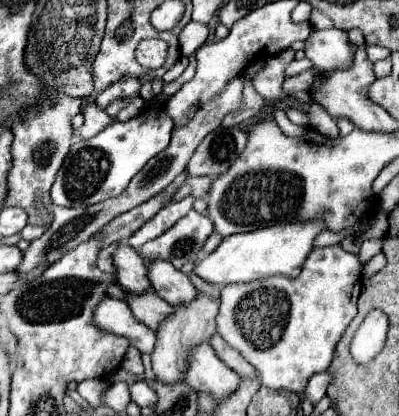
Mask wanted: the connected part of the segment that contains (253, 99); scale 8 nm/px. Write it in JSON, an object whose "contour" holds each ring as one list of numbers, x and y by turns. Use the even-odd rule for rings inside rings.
{"contour":[[249,76,247,80,244,80,244,89,243,89,243,106,240,110,232,112,231,115,226,115,221,123,221,126,224,128,232,128,243,121,256,116,260,112,260,108,264,106,264,98,254,90,252,84,253,76]]}

